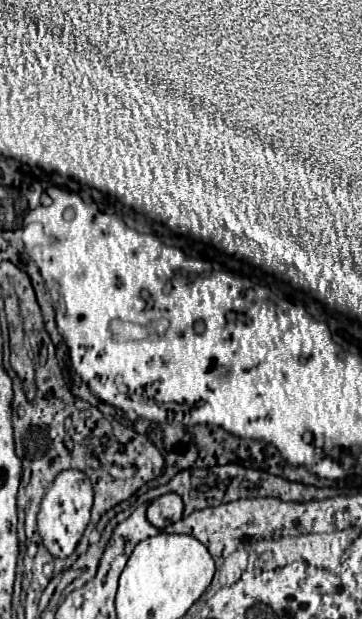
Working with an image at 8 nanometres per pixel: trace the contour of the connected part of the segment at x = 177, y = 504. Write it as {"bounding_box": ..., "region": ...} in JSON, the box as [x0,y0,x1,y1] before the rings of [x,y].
{"bounding_box":[147,494,183,528],"region":[[[163,494],[157,500],[153,500],[147,508],[147,520],[157,528],[171,526],[181,518],[183,518],[183,500],[179,498],[179,494]]]}

